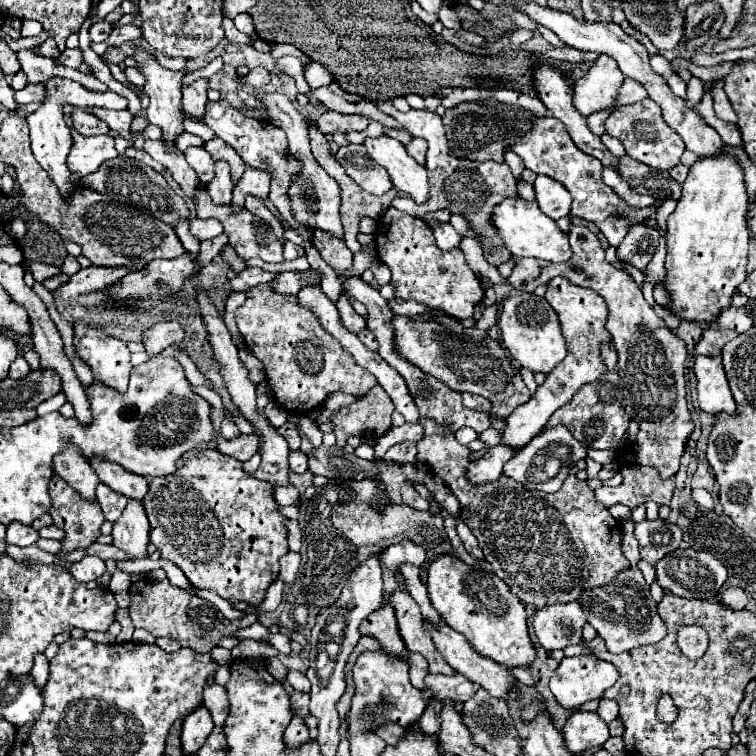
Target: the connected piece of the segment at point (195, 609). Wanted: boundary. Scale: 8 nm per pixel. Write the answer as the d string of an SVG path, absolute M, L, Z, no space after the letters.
M142 578L138 582L134 582L130 586L130 618L134 622L136 628L144 628L148 630L152 636L168 636L178 640L182 646L188 646L196 652L210 652L220 638L224 636L232 636L236 630L250 626L252 622L256 622L256 614L244 614L240 620L228 620L224 618L218 608L198 596L188 594L182 588L176 588L168 582L168 578L164 580L152 580L152 578Z

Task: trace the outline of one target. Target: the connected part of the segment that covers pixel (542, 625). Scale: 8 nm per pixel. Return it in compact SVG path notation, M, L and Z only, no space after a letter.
M578 602L554 604L536 610L534 632L542 648L558 650L570 644L580 644L582 628L588 622L582 606Z

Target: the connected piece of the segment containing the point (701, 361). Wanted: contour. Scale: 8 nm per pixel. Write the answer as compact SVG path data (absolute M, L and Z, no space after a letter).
M696 356L694 374L700 410L708 414L720 414L722 410L734 414L736 402L730 394L722 360L710 356Z

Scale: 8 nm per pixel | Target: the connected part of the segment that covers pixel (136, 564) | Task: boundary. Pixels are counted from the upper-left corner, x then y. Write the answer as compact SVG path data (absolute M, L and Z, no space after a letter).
M144 558L144 560L128 560L128 562L118 562L118 568L128 572L128 574L134 574L134 572L150 572L154 568L158 568L158 562L152 562L150 558Z

